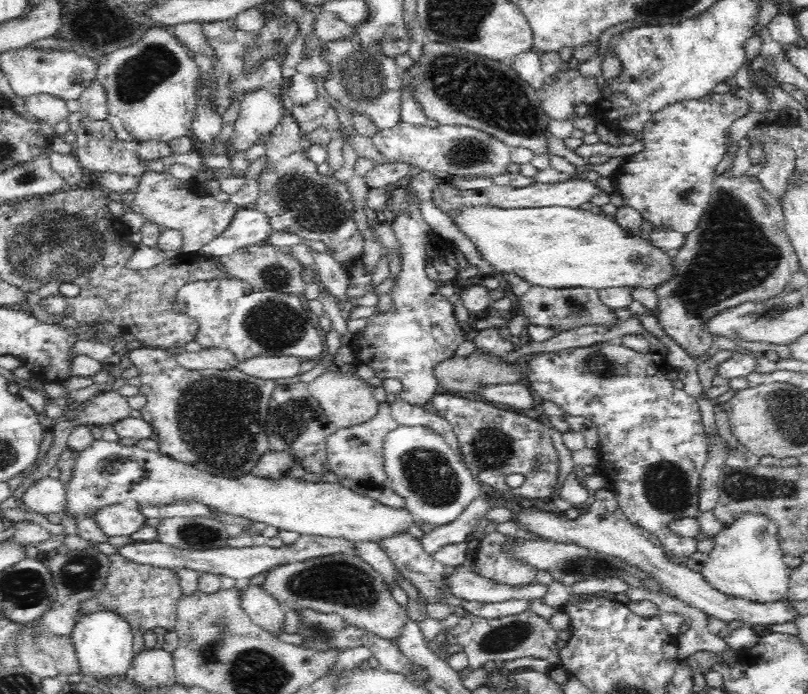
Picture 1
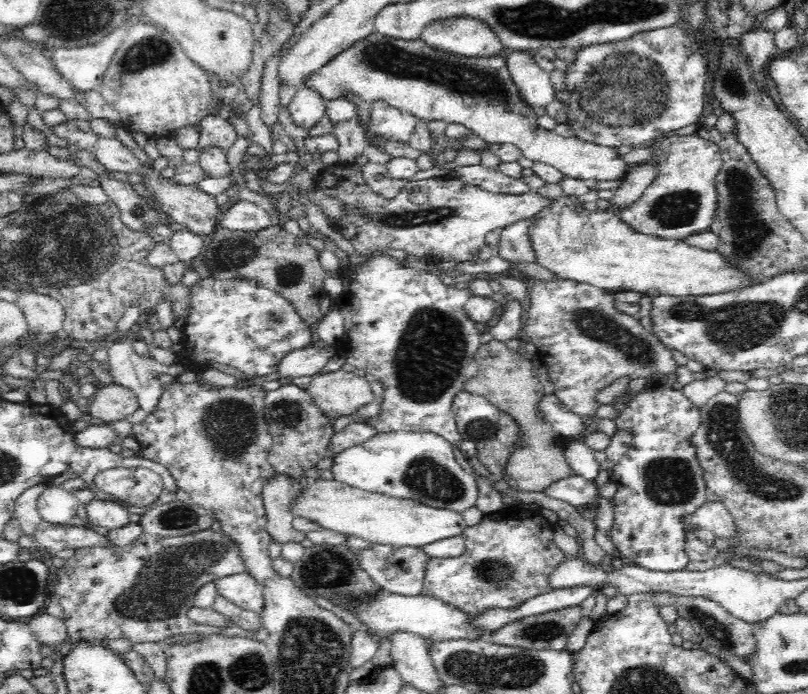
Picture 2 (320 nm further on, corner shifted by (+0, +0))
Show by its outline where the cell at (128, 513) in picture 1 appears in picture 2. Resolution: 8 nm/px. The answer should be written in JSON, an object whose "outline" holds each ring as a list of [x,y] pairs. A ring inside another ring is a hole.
{"outline":[[[105,497],[102,499],[90,500],[86,506],[86,524],[100,526],[114,531],[130,523],[130,512],[125,504],[115,499]]]}

